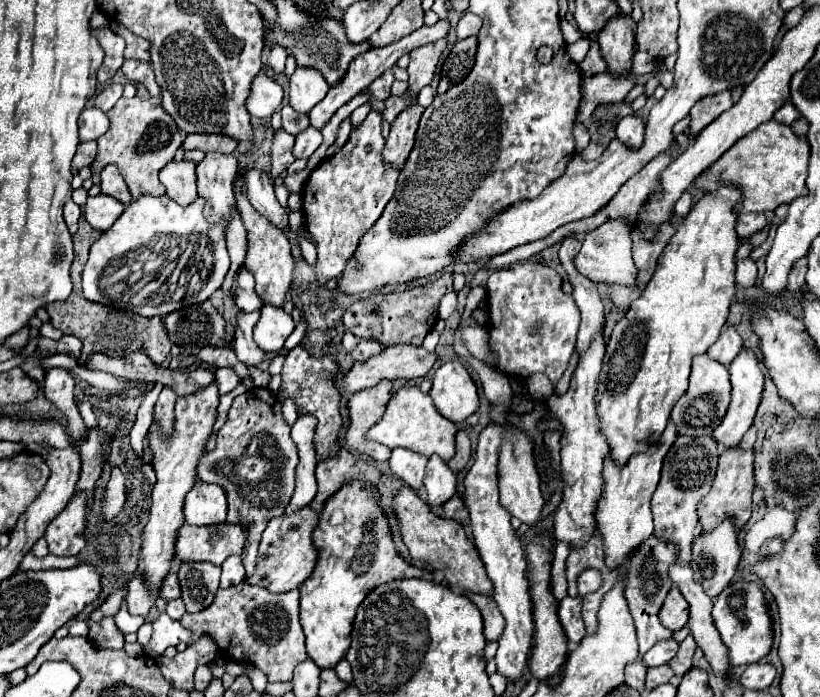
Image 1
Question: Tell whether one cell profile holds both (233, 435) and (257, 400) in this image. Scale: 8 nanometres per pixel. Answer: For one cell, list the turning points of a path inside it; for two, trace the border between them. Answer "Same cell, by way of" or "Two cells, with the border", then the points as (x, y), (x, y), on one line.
Same cell, by way of (238, 431), (243, 422)

